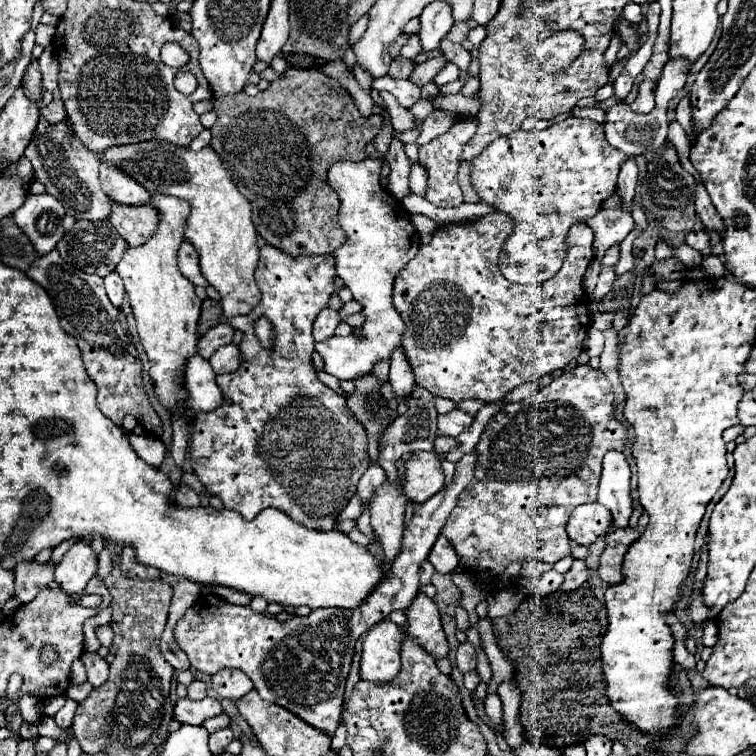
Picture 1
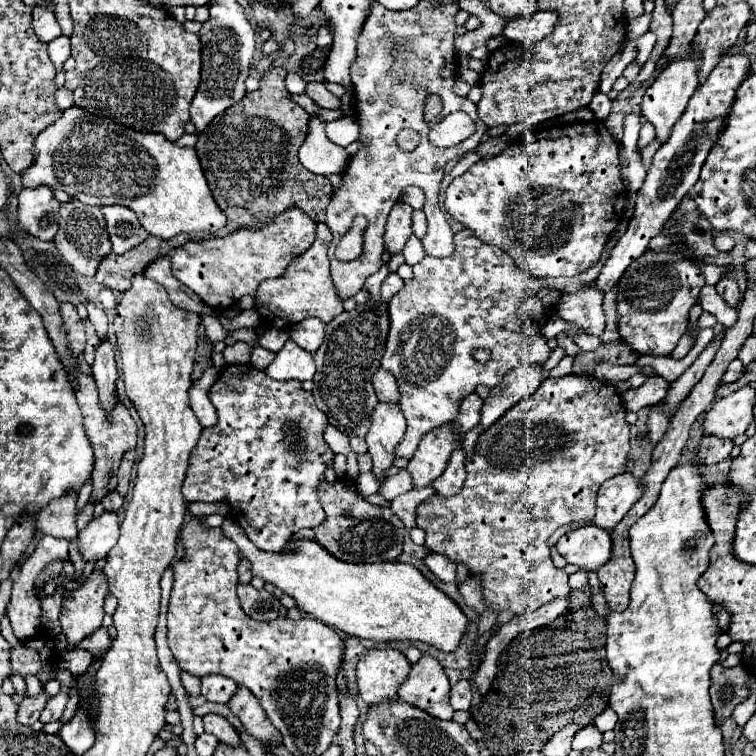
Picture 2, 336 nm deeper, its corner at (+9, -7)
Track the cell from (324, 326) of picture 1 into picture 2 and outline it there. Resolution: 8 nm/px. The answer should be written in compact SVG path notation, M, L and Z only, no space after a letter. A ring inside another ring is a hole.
M306 318L292 326L290 338L304 350L316 352L324 340L324 322L318 318Z

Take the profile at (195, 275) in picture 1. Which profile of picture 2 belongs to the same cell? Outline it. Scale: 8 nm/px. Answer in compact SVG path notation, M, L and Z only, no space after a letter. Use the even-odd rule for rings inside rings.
M288 208L260 230L242 228L224 238L208 238L202 242L190 240L184 246L178 246L170 256L172 274L206 306L224 312L242 296L254 296L262 280L280 276L296 254L308 250L308 246L314 242L314 234L316 224L302 210Z

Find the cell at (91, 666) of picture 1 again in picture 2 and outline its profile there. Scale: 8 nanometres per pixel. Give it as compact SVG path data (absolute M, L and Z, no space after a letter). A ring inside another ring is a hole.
M102 626L100 630L96 630L94 634L90 634L86 640L82 640L80 642L80 646L68 646L68 650L86 650L86 652L90 652L92 656L100 656L100 654L104 654L106 650L110 648L110 638L108 638L108 632L106 632L106 628Z

